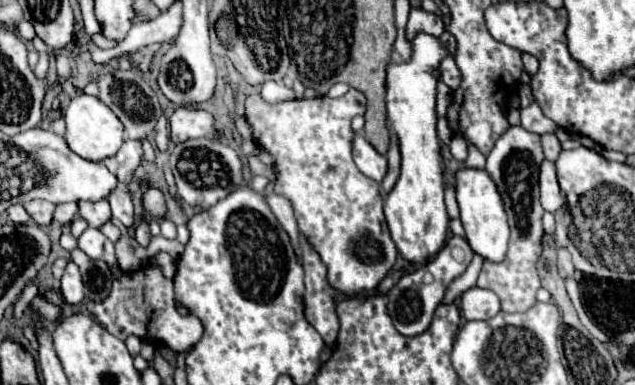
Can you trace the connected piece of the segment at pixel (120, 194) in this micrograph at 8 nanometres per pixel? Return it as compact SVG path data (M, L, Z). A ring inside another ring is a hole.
M119 186L111 192L111 198L107 198L111 204L113 218L117 218L125 228L131 228L135 224L135 212L133 212L133 202L127 186Z

